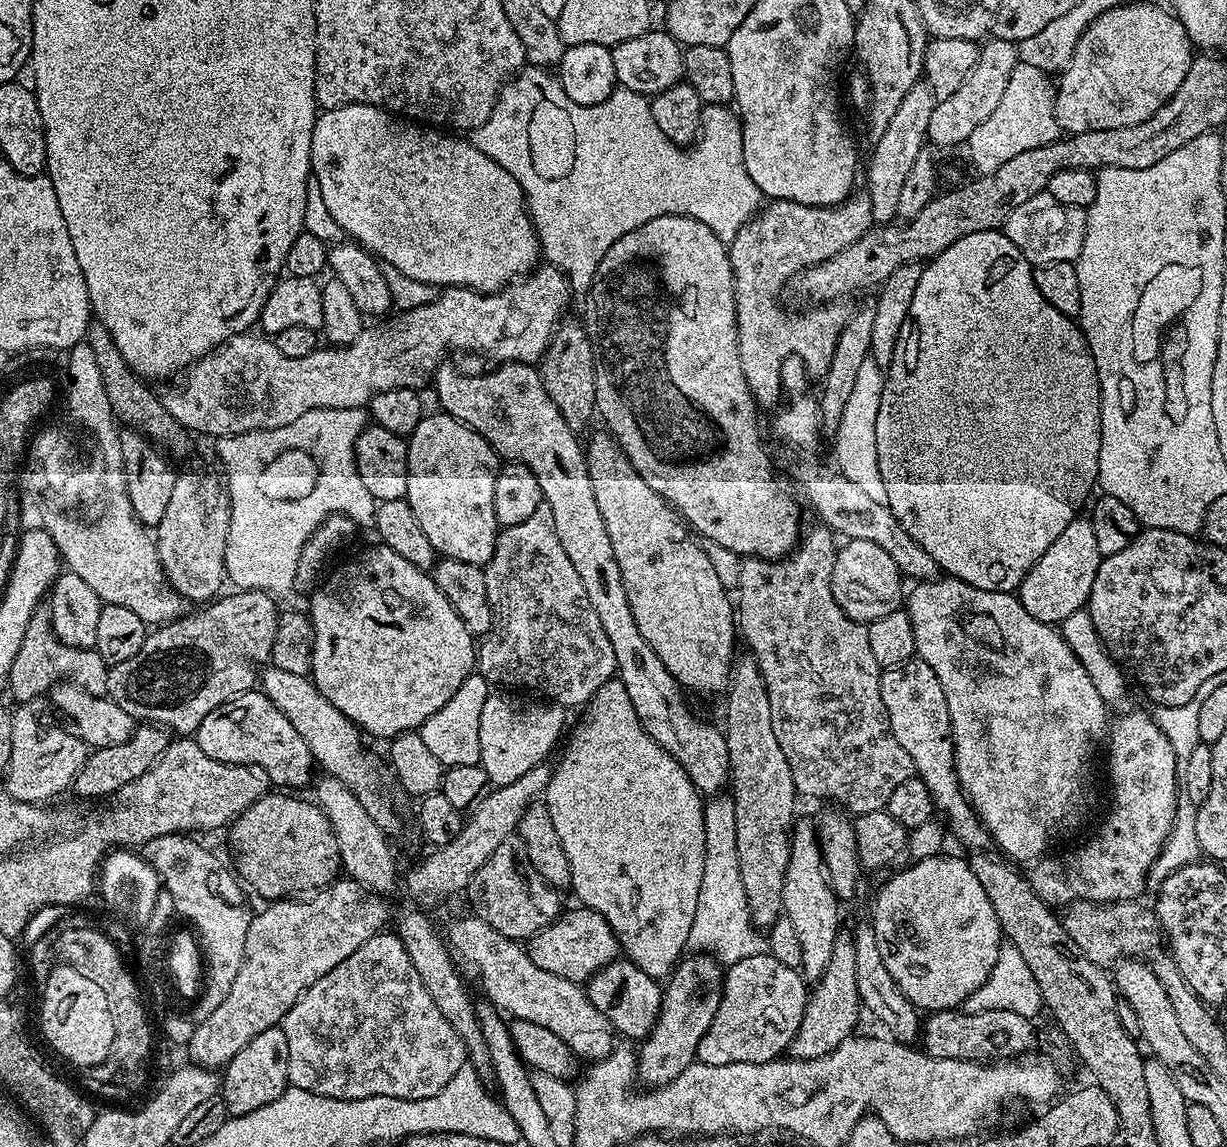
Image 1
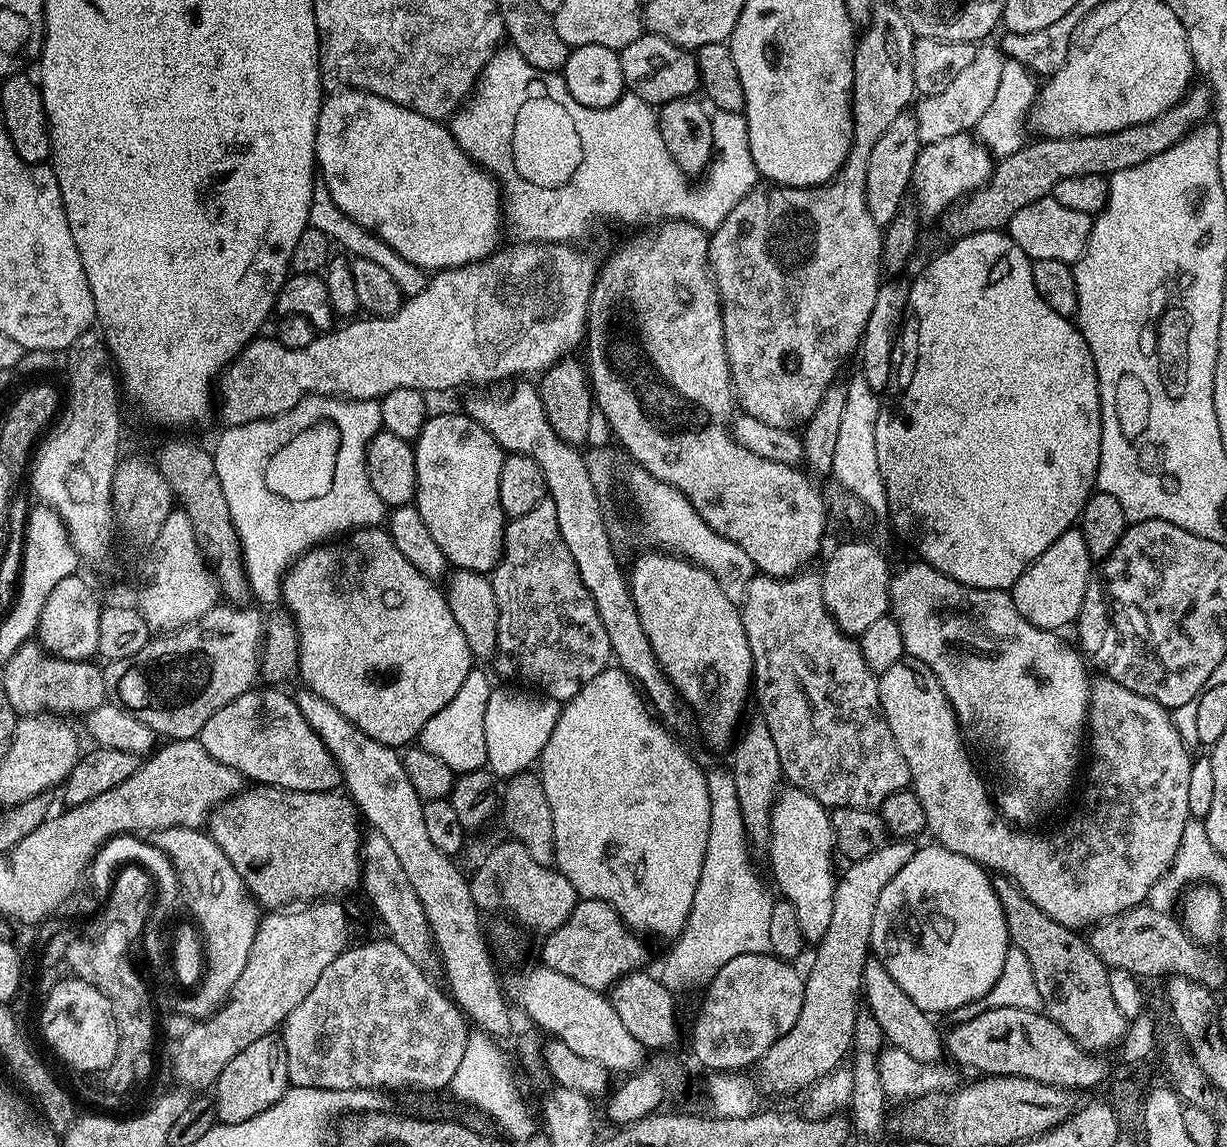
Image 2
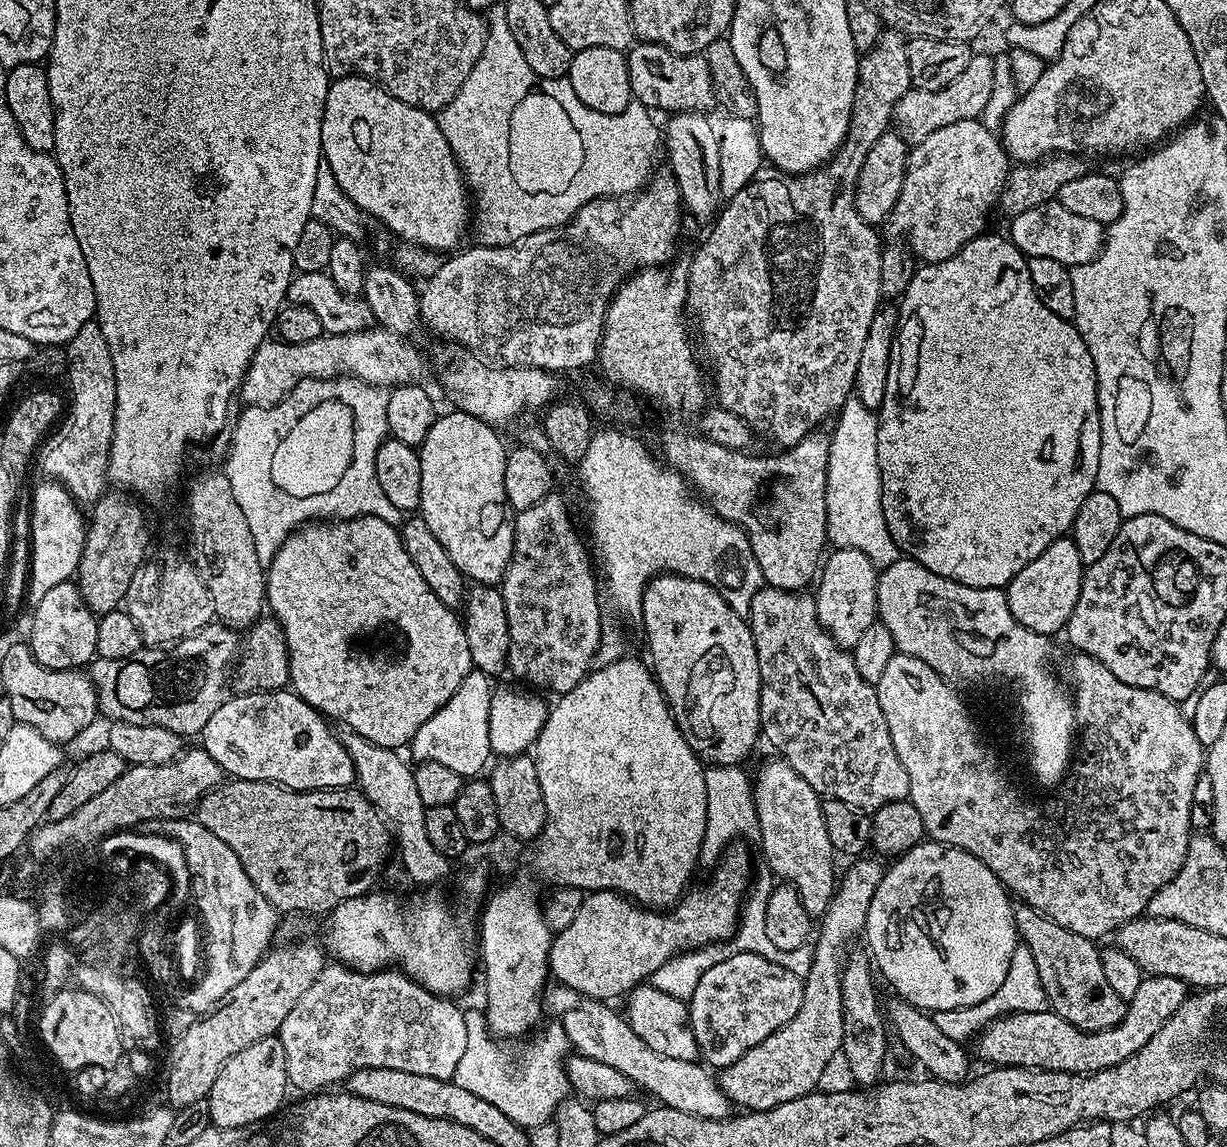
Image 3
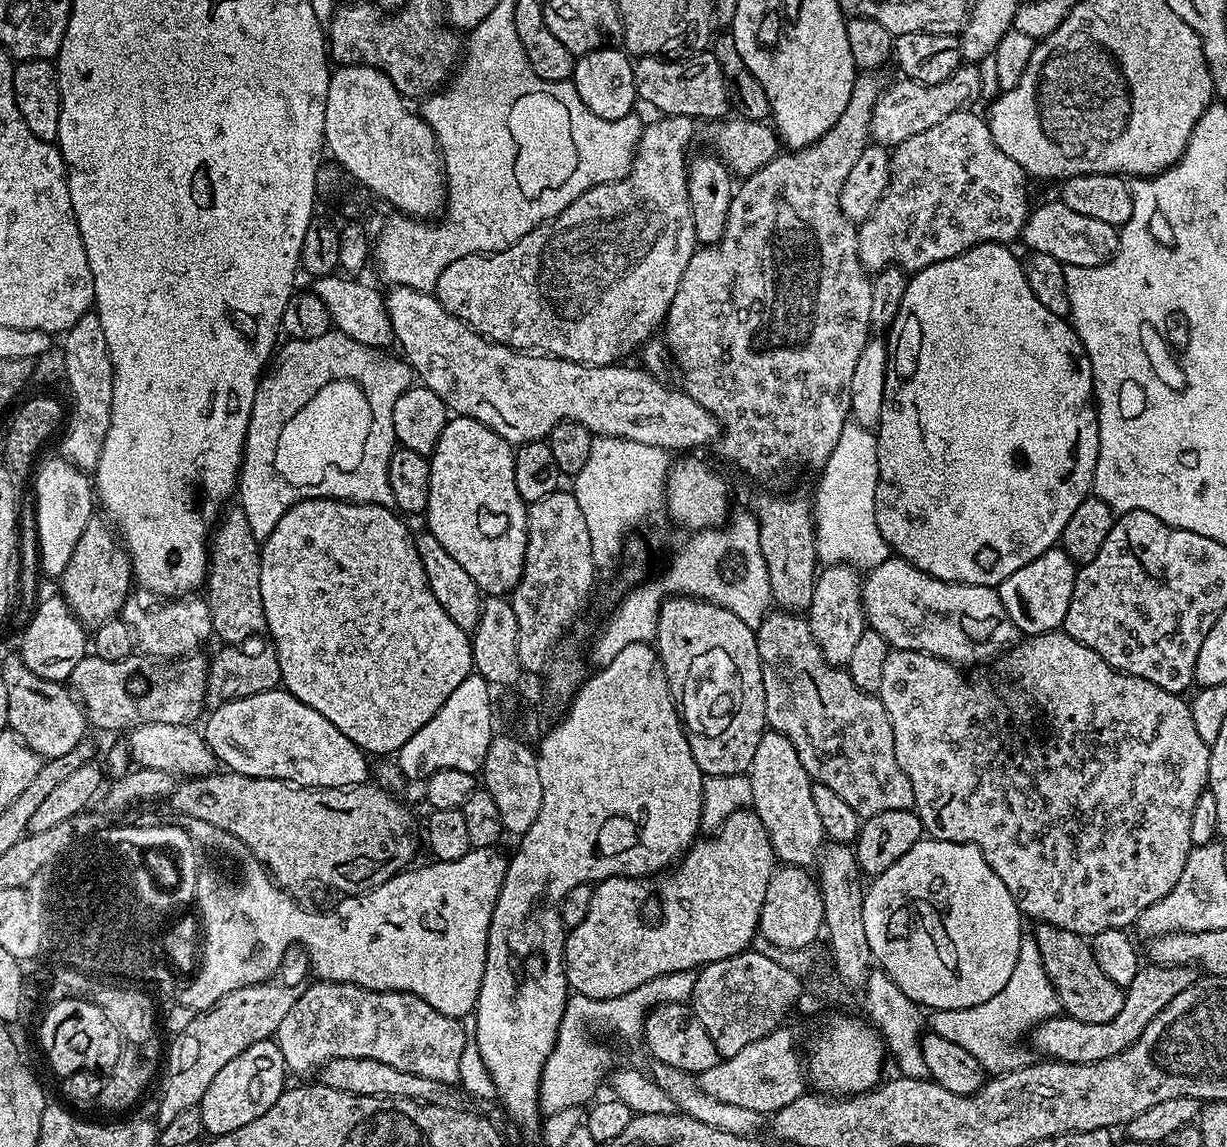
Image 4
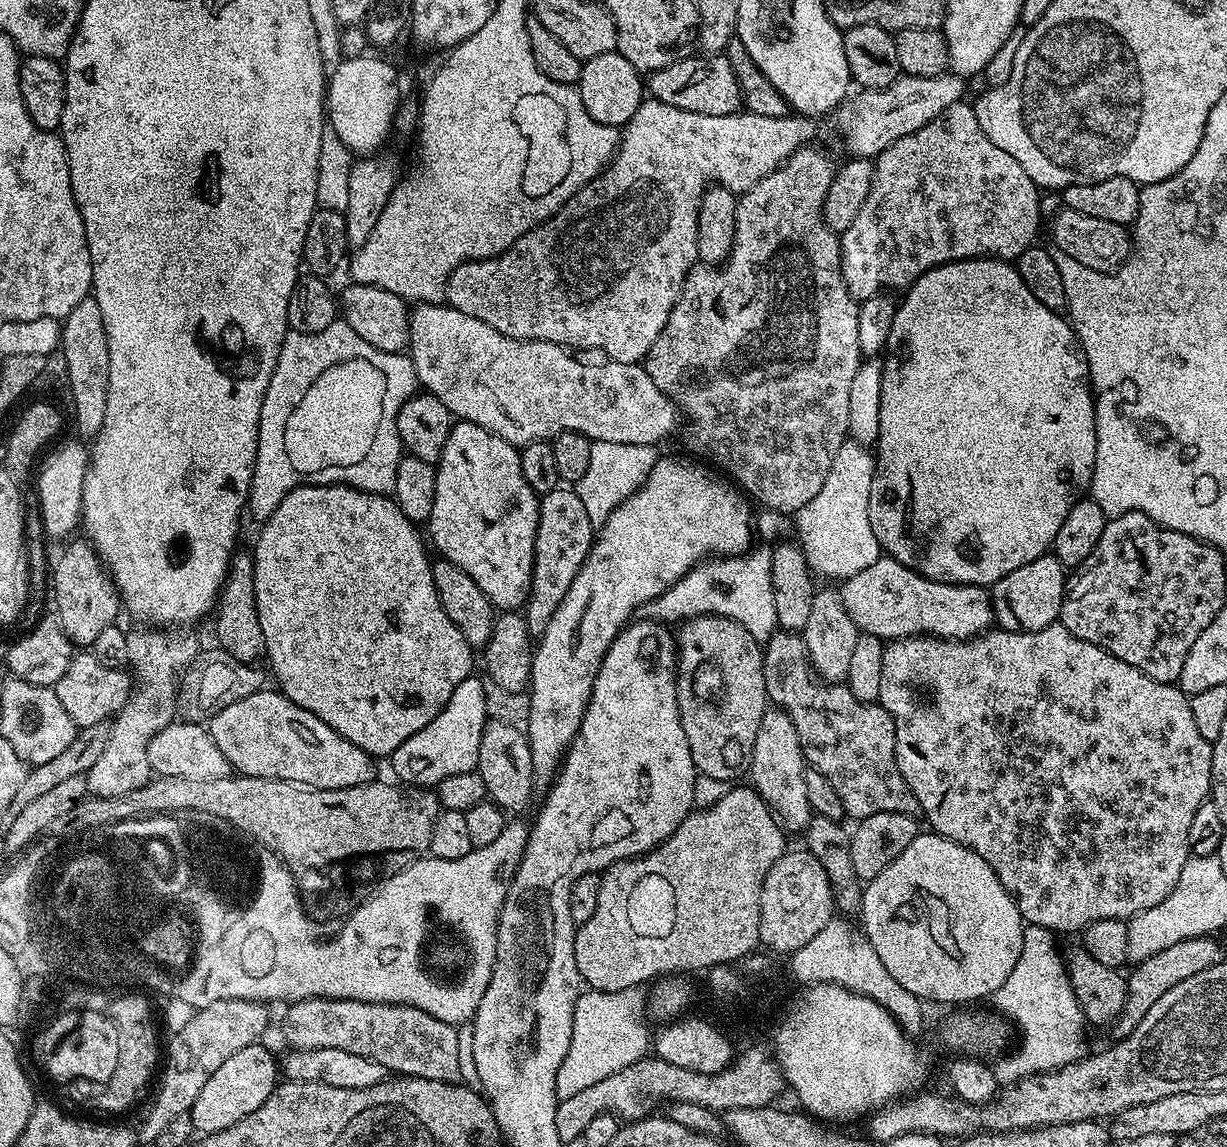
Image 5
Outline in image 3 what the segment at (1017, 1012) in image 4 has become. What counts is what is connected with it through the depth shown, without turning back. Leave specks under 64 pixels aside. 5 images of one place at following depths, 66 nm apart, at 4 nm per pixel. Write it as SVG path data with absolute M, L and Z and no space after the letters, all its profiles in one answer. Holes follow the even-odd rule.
M1017 943L1014 958L1010 960L1010 970L1006 970L1006 979L1002 981L1002 986L998 986L998 990L994 990L990 998L986 998L986 1002L978 1002L974 1006L958 1010L938 1010L931 1013L931 1017L934 1026L938 1026L942 1034L961 1042L968 1042L993 1020L1008 1016L1012 1012L1042 1012L1045 1011L1047 1002L1042 982L1038 978L1038 966L1034 966L1034 954L1030 954L1026 945Z

